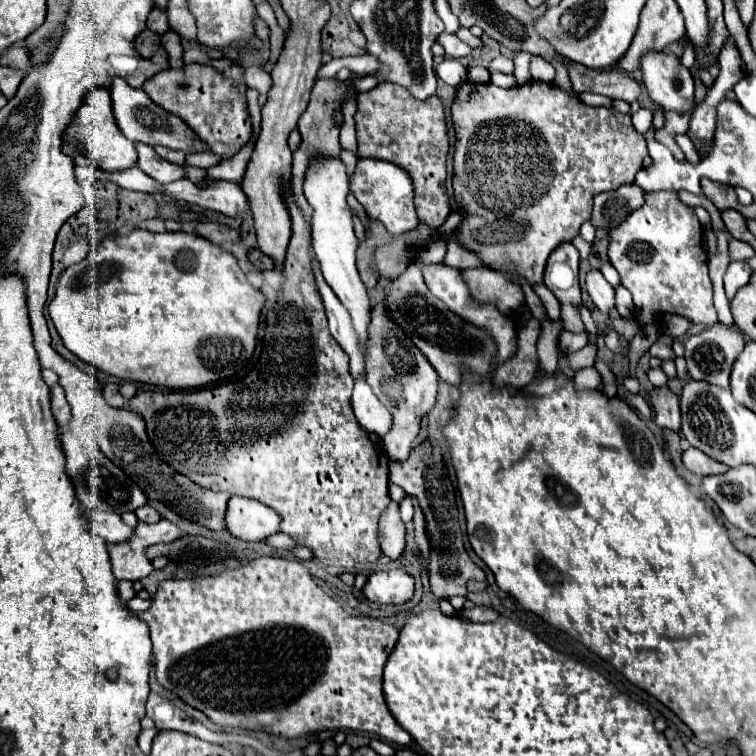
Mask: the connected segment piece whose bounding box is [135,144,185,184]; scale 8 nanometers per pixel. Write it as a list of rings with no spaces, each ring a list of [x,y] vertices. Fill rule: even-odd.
[[[135,144],[135,148],[137,148],[137,154],[139,154],[137,166],[147,176],[151,176],[153,180],[157,180],[161,184],[167,184],[167,182],[173,182],[173,180],[179,180],[179,178],[185,176],[181,166],[163,160],[161,156],[157,156],[157,152],[151,146],[147,146],[147,144]]]

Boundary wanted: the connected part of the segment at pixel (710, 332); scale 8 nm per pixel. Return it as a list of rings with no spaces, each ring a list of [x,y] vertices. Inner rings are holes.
[[[713,324],[709,328],[705,328],[703,332],[689,336],[685,340],[685,360],[687,360],[687,372],[689,378],[693,380],[705,380],[709,384],[717,384],[721,388],[729,388],[729,374],[731,374],[731,366],[735,362],[735,358],[741,354],[741,350],[745,348],[745,338],[743,332],[727,328],[723,324]]]

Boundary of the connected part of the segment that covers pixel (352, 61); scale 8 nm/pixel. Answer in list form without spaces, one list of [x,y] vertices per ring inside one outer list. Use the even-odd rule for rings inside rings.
[[[363,54],[363,56],[355,56],[355,58],[339,58],[341,68],[351,68],[353,72],[361,74],[361,76],[373,76],[381,70],[381,60],[371,56],[371,54]]]

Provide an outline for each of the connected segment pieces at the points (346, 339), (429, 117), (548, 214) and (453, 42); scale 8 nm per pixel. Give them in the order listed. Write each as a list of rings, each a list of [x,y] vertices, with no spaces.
[[[313,258],[313,274],[315,274],[317,290],[319,290],[323,306],[325,306],[325,314],[327,314],[327,320],[329,320],[329,330],[331,330],[333,338],[349,354],[349,358],[351,358],[351,374],[359,376],[363,372],[363,354],[359,354],[357,334],[351,328],[351,318],[349,318],[347,310],[341,306],[341,302],[337,300],[337,296],[333,294],[333,290],[329,288],[329,284],[325,282],[325,278],[323,278],[321,270],[319,270],[317,258]]]
[[[383,82],[369,92],[357,96],[357,154],[359,158],[379,158],[405,168],[415,184],[415,208],[419,220],[429,228],[439,228],[449,212],[449,194],[445,188],[447,180],[447,154],[449,154],[449,134],[445,122],[445,106],[437,96],[423,102],[411,98],[409,90]]]
[[[465,82],[457,88],[457,96],[455,102],[451,106],[451,114],[453,114],[453,124],[455,124],[455,134],[457,134],[457,142],[455,142],[455,176],[453,176],[453,190],[455,190],[455,200],[461,204],[461,210],[465,212],[465,220],[463,224],[459,224],[457,232],[461,242],[473,250],[475,254],[481,256],[481,260],[491,266],[493,270],[501,270],[509,280],[513,280],[515,276],[525,276],[531,284],[543,282],[543,270],[545,270],[545,262],[549,258],[549,254],[563,242],[569,242],[569,236],[577,236],[579,234],[579,226],[583,222],[589,220],[591,214],[591,206],[593,206],[593,196],[601,194],[601,192],[609,192],[615,190],[623,184],[631,184],[635,180],[635,174],[643,168],[643,158],[647,156],[647,146],[645,146],[645,138],[643,134],[639,134],[633,124],[631,124],[631,116],[629,114],[621,114],[615,110],[607,110],[607,108],[593,108],[583,104],[577,98],[567,96],[561,88],[557,88],[555,84],[547,84],[547,82],[529,82],[525,86],[513,86],[511,90],[499,88],[491,82],[487,84],[473,84],[473,82]]]
[[[443,32],[443,34],[439,34],[437,42],[445,48],[445,54],[449,58],[465,58],[465,56],[469,56],[473,52],[473,48],[467,46],[467,42],[463,42],[461,38],[455,38],[455,34]]]

